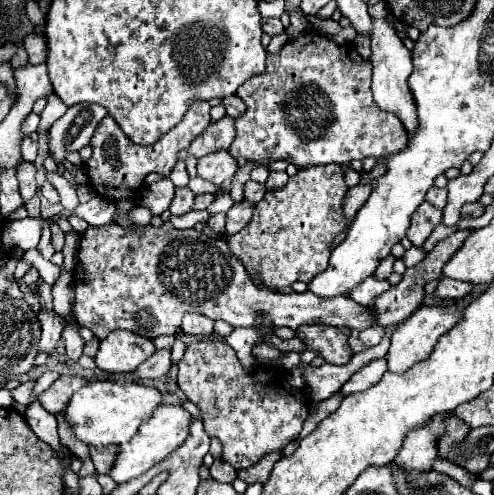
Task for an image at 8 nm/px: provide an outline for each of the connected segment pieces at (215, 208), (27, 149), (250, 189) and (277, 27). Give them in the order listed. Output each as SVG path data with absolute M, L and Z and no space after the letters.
M218 191L218 193L216 193L214 203L208 207L208 213L210 213L210 215L216 215L216 213L226 213L226 211L228 211L232 205L234 205L234 201L232 201L230 193Z
M26 137L22 141L22 155L24 155L26 161L36 161L36 157L38 157L38 143L32 141L30 137Z
M249 180L244 185L244 198L250 203L256 204L263 199L266 191L265 184Z
M264 19L264 21L262 21L262 29L264 29L264 33L268 33L270 37L274 37L274 35L278 35L278 33L284 31L284 25L280 23L280 19Z

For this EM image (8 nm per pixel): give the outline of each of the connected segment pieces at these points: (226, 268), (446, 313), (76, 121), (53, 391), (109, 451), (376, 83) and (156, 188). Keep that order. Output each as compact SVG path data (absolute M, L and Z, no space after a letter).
M110 223L104 227L88 227L82 233L78 265L74 269L74 293L76 301L72 313L80 327L88 327L98 339L106 339L108 333L116 329L126 329L136 335L144 335L148 339L160 335L174 335L180 329L184 313L202 313L210 319L222 319L232 327L252 327L252 325L268 325L268 327L290 327L296 329L300 325L324 323L332 327L348 327L364 331L364 327L374 327L372 309L358 305L350 297L332 297L322 299L318 295L306 293L278 293L272 289L256 287L244 269L244 265L234 257L228 249L226 241L210 239L196 229L176 229L172 223L164 223L162 227L146 225L136 229L124 229L118 223Z
M422 305L420 309L414 311L412 317L408 317L406 321L402 321L396 329L396 333L392 335L392 345L390 351L386 353L386 361L388 361L388 371L392 373L404 373L408 371L414 363L426 359L432 351L432 347L438 343L438 339L450 331L456 323L460 321L460 309L456 305L448 305L448 307L440 307L440 305Z
M72 105L66 115L60 117L48 131L48 155L62 165L66 161L66 153L78 151L90 143L90 137L108 113L100 105Z
M62 375L40 395L38 401L48 413L60 413L68 405L68 399L72 397L72 393L78 391L84 383L86 383L86 379L82 379L82 377Z
M90 447L90 457L96 465L96 473L108 475L108 471L112 469L112 463L116 459L116 451L118 451L118 447Z
M374 19L374 29L372 29L372 65L374 65L374 75L372 75L372 93L374 101L384 109L394 113L406 127L408 135L416 131L416 105L412 103L412 91L408 91L408 75L412 73L412 55L404 47L402 39L396 35L394 27L386 19Z
M164 177L152 185L146 185L146 191L140 197L140 205L148 207L154 215L162 215L172 203L172 195L174 195L174 185L168 177Z

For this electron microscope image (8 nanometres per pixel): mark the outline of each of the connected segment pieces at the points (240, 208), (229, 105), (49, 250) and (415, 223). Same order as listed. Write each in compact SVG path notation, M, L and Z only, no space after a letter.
M246 201L234 205L228 211L228 223L226 223L226 235L234 235L236 231L242 231L252 217L252 207L246 207Z
M230 95L224 99L224 107L226 107L226 115L228 117L240 117L244 111L246 111L246 105L244 101L238 97L238 95Z
M46 221L44 227L42 229L42 235L40 238L40 242L37 246L37 250L40 254L44 254L44 258L46 260L50 260L52 255L54 255L55 250L51 245L51 232L50 232L50 225L49 221Z
M424 201L418 209L416 209L416 215L412 215L412 223L410 223L410 229L408 229L408 239L420 247L428 235L432 233L432 229L442 221L442 211L432 207L428 201Z

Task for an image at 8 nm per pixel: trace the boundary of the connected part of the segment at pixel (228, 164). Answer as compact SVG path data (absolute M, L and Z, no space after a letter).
M216 151L198 159L198 175L206 181L212 181L218 187L226 179L234 177L236 171L238 171L238 163L236 159L232 159L232 155L228 155L228 151Z

